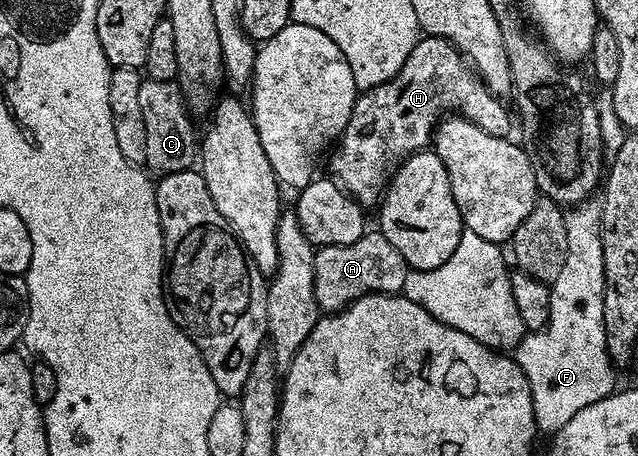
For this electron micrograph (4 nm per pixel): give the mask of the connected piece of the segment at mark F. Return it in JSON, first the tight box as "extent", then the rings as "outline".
{"extent":[514,199,617,435],"outline":[[[589,199],[565,212],[566,219],[566,264],[558,274],[558,279],[551,282],[550,319],[546,331],[529,332],[514,350],[514,360],[526,375],[530,383],[530,393],[534,403],[536,427],[541,434],[554,435],[582,407],[590,407],[590,403],[598,403],[598,399],[606,399],[617,392],[617,366],[612,364],[606,345],[606,327],[602,319],[602,303],[604,302],[604,264],[602,263],[602,239],[600,238],[600,201]]]}

